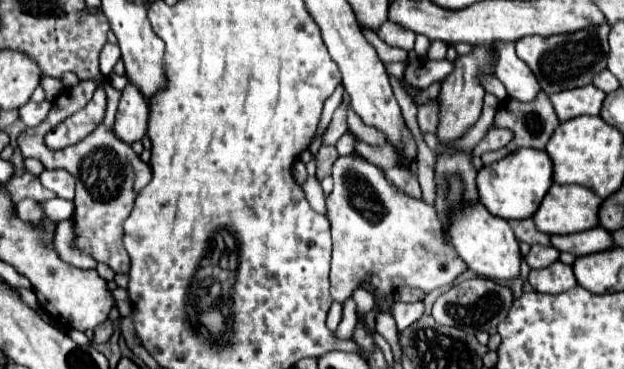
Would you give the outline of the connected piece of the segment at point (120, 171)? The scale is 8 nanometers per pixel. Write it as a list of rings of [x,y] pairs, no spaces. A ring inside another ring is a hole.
[[[86,79],[86,81],[80,81],[76,87],[58,95],[52,103],[52,111],[46,117],[46,121],[18,135],[18,149],[22,157],[34,157],[46,169],[66,169],[76,179],[76,203],[74,203],[74,215],[72,215],[72,227],[76,227],[76,249],[84,251],[86,255],[92,255],[98,263],[106,263],[114,273],[128,273],[130,259],[122,247],[122,235],[124,235],[122,225],[134,207],[138,189],[148,185],[148,181],[152,179],[152,171],[150,171],[150,165],[142,163],[142,159],[132,151],[128,143],[116,139],[114,135],[114,115],[120,101],[120,91],[116,91],[106,79],[102,79],[102,87],[108,95],[108,111],[106,111],[104,123],[84,141],[80,141],[78,145],[66,147],[64,151],[50,151],[44,145],[44,135],[52,127],[62,123],[68,115],[80,111],[92,99],[96,87],[98,87],[96,81]]]

